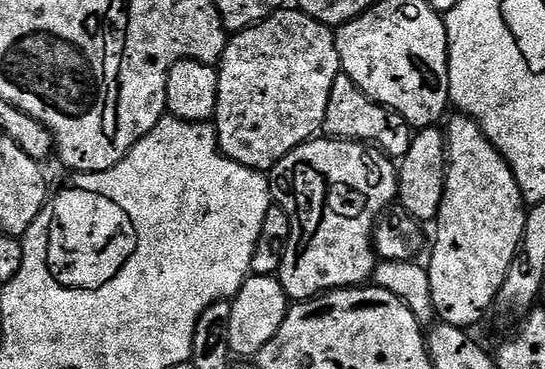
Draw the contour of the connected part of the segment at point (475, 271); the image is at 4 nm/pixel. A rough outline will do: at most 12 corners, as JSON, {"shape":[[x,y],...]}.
{"shape":[[471,117],[445,125],[435,316],[494,306],[528,206]]}

